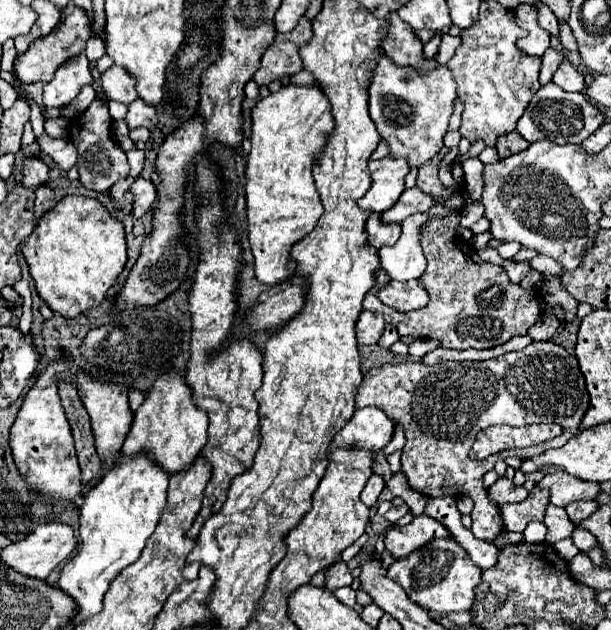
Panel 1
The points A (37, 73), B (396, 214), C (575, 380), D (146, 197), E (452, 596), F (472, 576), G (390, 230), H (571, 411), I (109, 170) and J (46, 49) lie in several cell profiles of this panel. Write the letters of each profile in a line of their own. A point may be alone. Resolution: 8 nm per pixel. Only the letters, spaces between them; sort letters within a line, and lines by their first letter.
A J
B
C H
D
E F
G
I

